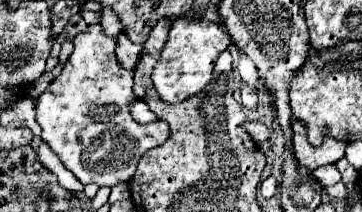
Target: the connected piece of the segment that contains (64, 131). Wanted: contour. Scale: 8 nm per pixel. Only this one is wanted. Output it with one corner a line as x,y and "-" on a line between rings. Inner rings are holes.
89,25
89,29
73,39
75,51
65,63
61,75
47,87
47,91
35,101
37,123
43,127
41,139
53,149
61,163
83,183
97,183
99,187
113,187
121,181
129,181
137,169
139,157
163,143
169,135
169,127
163,121
139,125
131,117
131,105
137,99
133,93
133,71
121,67
115,55
115,39
107,37
101,25

